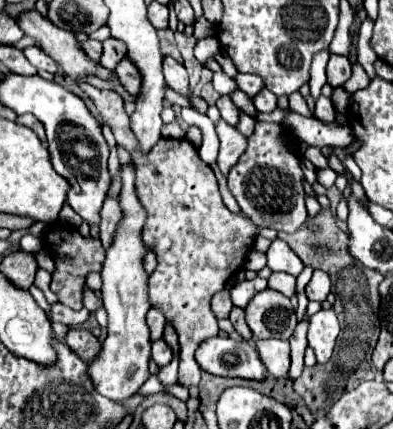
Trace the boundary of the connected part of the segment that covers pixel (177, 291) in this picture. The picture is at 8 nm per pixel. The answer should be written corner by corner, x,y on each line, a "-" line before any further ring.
87,82
77,84
93,100
101,120
109,124
117,144
125,146
137,164
135,186
147,208
143,240
157,252
157,268
149,276
149,300
179,334
179,384
183,388
197,386
201,368
193,354
203,340
219,332
217,318
209,308
211,296
223,290
229,278
245,266
247,254
257,238
257,226
247,216
227,210
219,196
213,170
199,158
197,148
189,140
161,138
153,148
153,156
141,156
135,150
137,140
131,132
123,98
113,90
101,90

